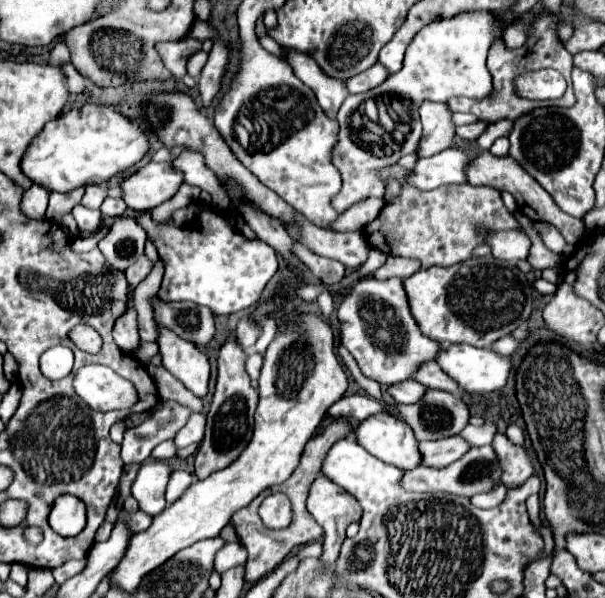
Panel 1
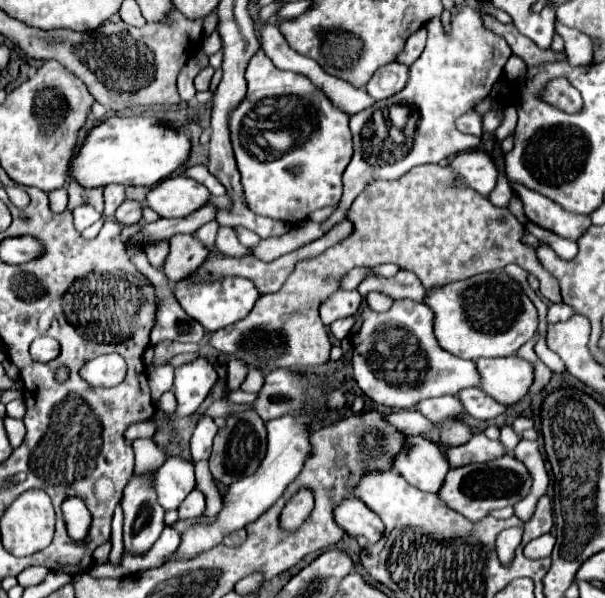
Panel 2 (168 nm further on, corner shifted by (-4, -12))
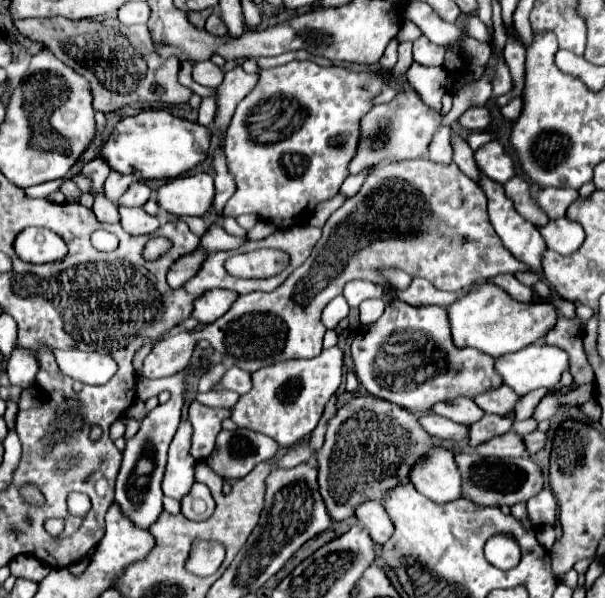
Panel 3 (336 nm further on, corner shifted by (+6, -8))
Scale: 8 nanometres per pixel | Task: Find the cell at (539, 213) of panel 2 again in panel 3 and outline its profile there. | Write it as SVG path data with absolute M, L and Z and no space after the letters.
M544 188L532 192L532 200L546 212L550 220L558 220L566 214L566 208L578 198L578 190L556 190L556 188Z

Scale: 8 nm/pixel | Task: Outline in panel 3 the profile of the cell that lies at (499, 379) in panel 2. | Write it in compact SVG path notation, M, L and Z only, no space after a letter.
M536 342L536 344L530 344L528 348L518 350L518 352L498 356L494 362L494 370L502 378L502 384L512 388L520 396L530 392L530 390L542 388L542 386L548 390L556 390L562 372L568 370L568 356L564 350L560 350L556 346L546 346L546 344Z

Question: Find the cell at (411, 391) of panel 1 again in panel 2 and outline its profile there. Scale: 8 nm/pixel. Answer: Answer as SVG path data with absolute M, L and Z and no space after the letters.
M442 396L442 398L430 398L430 400L422 400L416 406L428 420L440 424L446 420L456 420L462 418L466 412L460 404L460 400L456 396Z

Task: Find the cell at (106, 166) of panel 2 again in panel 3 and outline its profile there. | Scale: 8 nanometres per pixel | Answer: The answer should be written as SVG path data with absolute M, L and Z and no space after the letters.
M142 110L136 116L122 118L114 132L102 142L98 156L120 174L134 174L140 180L148 178L176 178L198 162L202 162L208 154L210 146L210 130L182 120L168 110Z

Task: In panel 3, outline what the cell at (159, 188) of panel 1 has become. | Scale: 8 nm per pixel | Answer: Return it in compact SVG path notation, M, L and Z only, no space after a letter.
M208 174L180 176L156 190L158 206L178 216L202 216L210 212L212 196L214 178Z

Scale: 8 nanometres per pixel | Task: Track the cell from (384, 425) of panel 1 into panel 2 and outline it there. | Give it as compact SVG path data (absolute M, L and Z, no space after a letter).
M410 436L406 454L398 454L394 460L394 470L422 492L436 494L440 492L450 466L436 442L424 436Z

